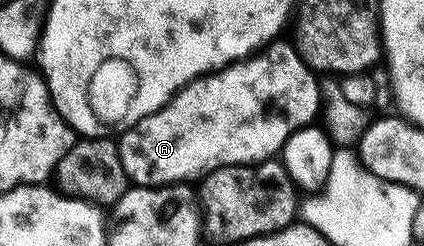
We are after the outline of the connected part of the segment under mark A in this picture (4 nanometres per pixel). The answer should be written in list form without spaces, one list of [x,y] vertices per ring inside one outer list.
[[[275,41],[265,49],[238,60],[237,63],[231,63],[229,67],[222,67],[218,71],[211,71],[208,75],[201,75],[198,79],[191,81],[187,87],[181,87],[159,111],[144,117],[135,127],[125,128],[119,134],[122,136],[117,136],[116,142],[118,151],[121,153],[121,160],[124,161],[124,171],[128,173],[131,184],[136,187],[168,187],[172,183],[190,183],[201,180],[211,171],[221,167],[240,167],[264,163],[273,160],[281,152],[284,141],[288,141],[288,137],[292,133],[296,133],[296,129],[311,126],[319,118],[320,108],[324,102],[319,76],[311,71],[310,66],[302,60],[298,50],[294,48],[293,42],[282,42]]]

